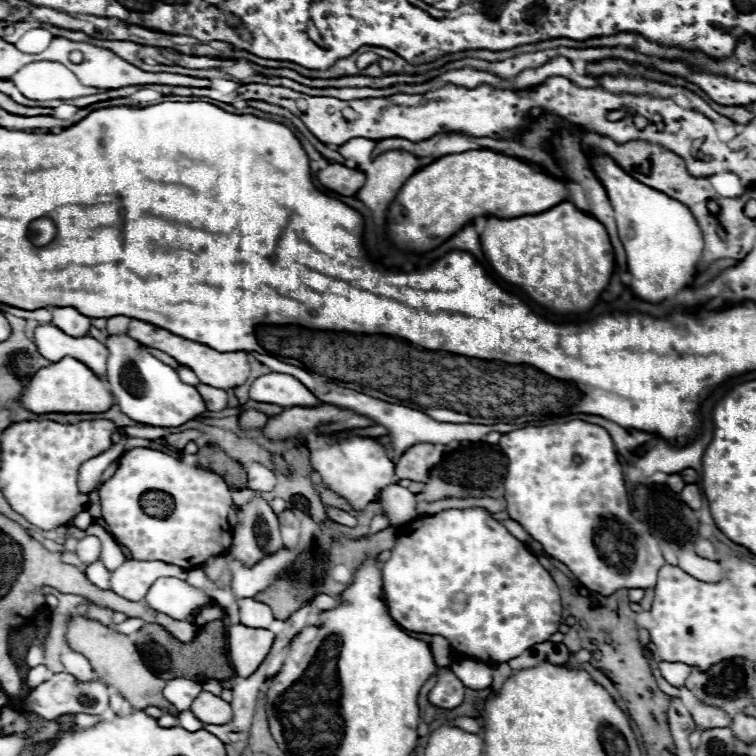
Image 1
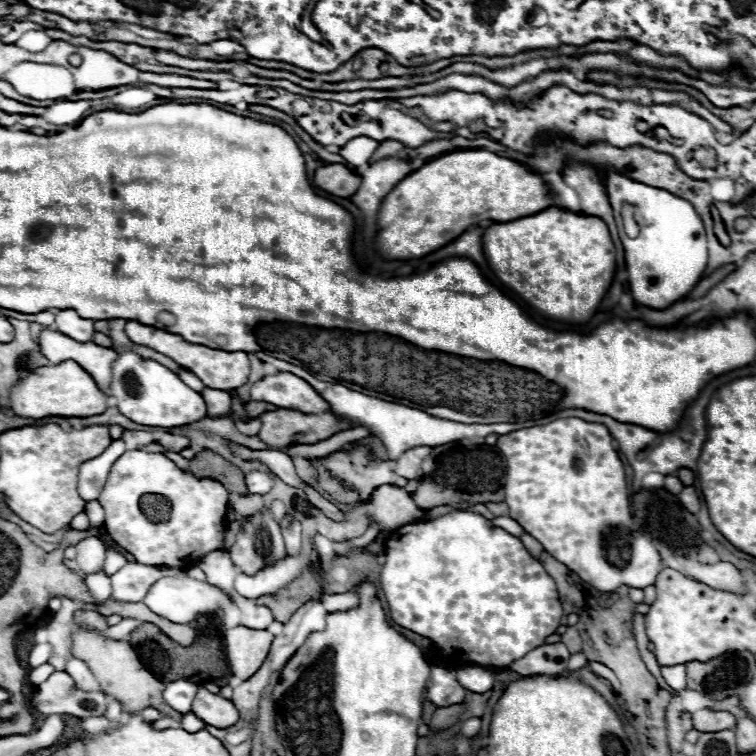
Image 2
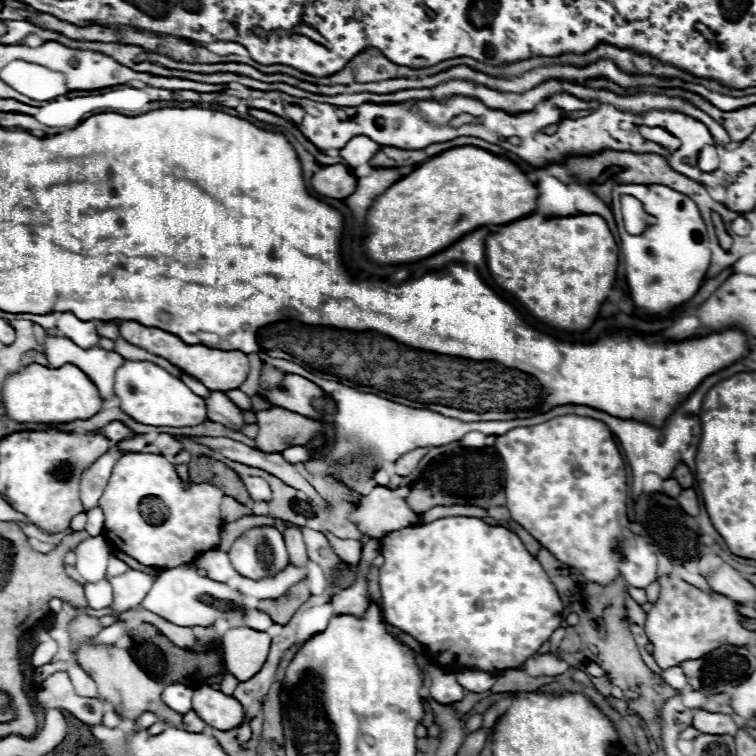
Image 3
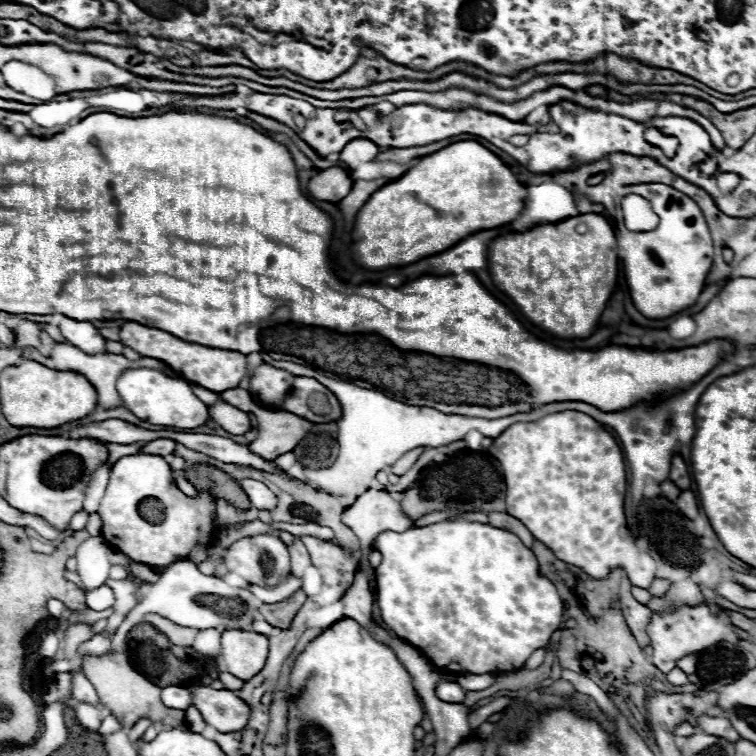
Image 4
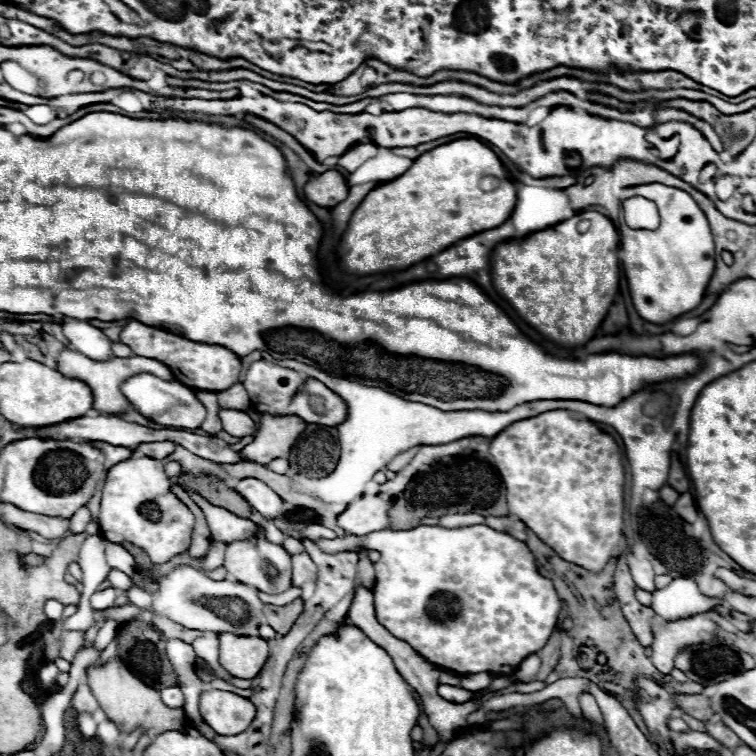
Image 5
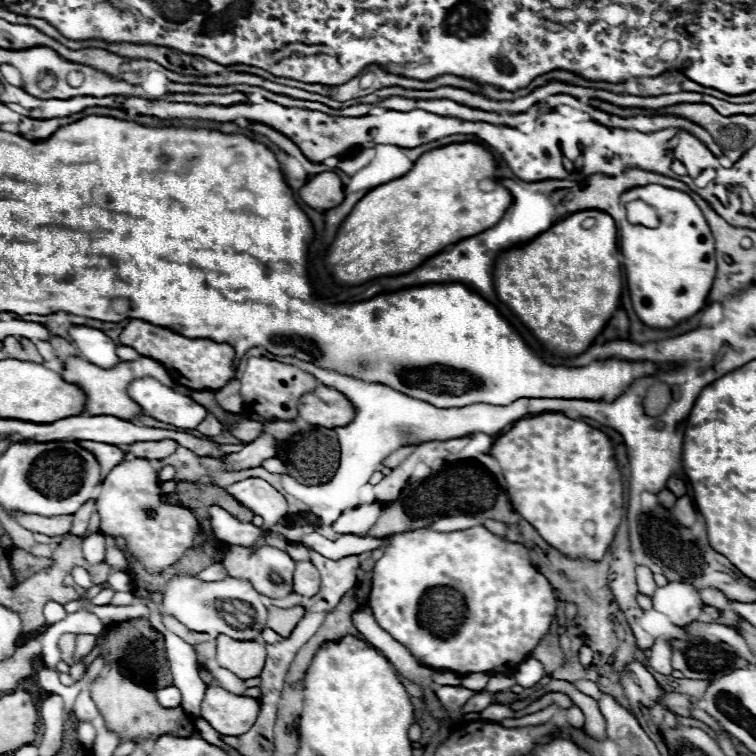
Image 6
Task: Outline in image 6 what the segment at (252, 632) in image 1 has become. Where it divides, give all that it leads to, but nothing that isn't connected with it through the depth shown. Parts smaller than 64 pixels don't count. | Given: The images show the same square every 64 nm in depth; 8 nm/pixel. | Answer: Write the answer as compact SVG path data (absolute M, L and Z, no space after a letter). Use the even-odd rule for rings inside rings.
M220 634L216 638L216 660L222 668L238 674L242 680L250 680L262 672L266 648L258 642L240 642Z

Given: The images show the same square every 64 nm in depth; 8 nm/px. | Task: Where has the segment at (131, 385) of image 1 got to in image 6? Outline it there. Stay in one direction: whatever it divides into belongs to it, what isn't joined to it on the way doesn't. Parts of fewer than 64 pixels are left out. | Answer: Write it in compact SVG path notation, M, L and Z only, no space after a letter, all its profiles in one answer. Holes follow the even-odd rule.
M152 378L134 380L128 388L128 394L142 406L146 416L176 428L194 430L208 414L208 410L194 402L190 396L182 396Z

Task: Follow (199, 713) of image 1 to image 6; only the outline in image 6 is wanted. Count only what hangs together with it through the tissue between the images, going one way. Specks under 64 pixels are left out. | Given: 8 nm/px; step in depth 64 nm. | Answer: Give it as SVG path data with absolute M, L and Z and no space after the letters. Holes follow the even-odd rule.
M210 686L202 702L202 718L220 734L244 734L252 728L260 704L248 696L234 696L220 686Z

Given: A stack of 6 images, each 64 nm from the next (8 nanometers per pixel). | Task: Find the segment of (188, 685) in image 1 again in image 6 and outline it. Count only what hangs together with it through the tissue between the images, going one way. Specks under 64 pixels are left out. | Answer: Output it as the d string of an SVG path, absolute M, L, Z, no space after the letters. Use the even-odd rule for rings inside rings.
M166 686L166 688L156 690L156 698L160 706L168 706L168 708L180 706L180 690L176 686Z

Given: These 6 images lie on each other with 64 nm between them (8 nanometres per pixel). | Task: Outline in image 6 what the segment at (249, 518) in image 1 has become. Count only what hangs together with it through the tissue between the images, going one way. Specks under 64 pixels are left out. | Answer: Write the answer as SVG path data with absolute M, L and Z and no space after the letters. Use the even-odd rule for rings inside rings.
M228 546L226 552L224 552L222 564L224 564L224 568L228 570L230 576L250 580L252 586L264 596L284 598L292 592L292 578L294 578L296 562L282 550L276 550L272 546L260 546L258 550L244 548L244 546Z

